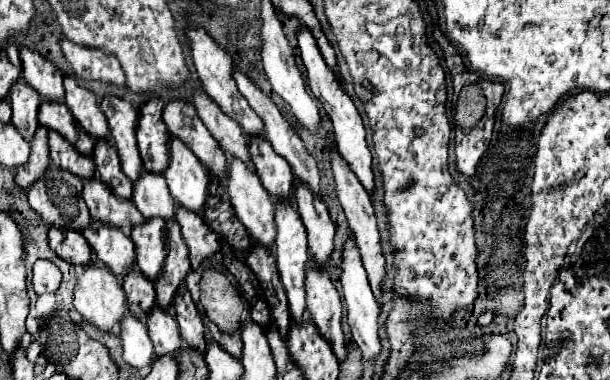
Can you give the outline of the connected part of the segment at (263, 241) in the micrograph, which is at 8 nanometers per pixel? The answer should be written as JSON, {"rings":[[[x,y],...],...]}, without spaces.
{"rings":[[[230,160],[230,172],[228,172],[226,188],[230,192],[230,202],[234,206],[236,216],[238,216],[238,220],[242,220],[242,224],[250,232],[252,240],[262,248],[274,248],[274,238],[276,238],[274,210],[276,208],[274,208],[274,202],[270,200],[270,196],[266,196],[262,182],[258,180],[256,172],[246,168],[246,164],[242,164],[240,160]]]}

